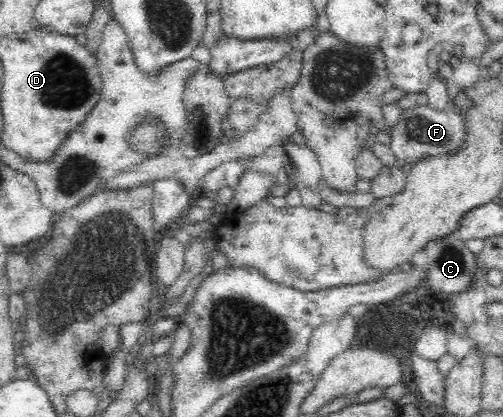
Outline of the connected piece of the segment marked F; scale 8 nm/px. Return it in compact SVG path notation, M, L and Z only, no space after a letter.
M416 105L412 109L402 109L397 123L390 127L390 143L392 152L396 158L402 159L407 163L416 163L423 158L431 156L444 156L454 154L460 150L464 135L468 128L464 126L464 118L456 109L436 109L426 105Z

